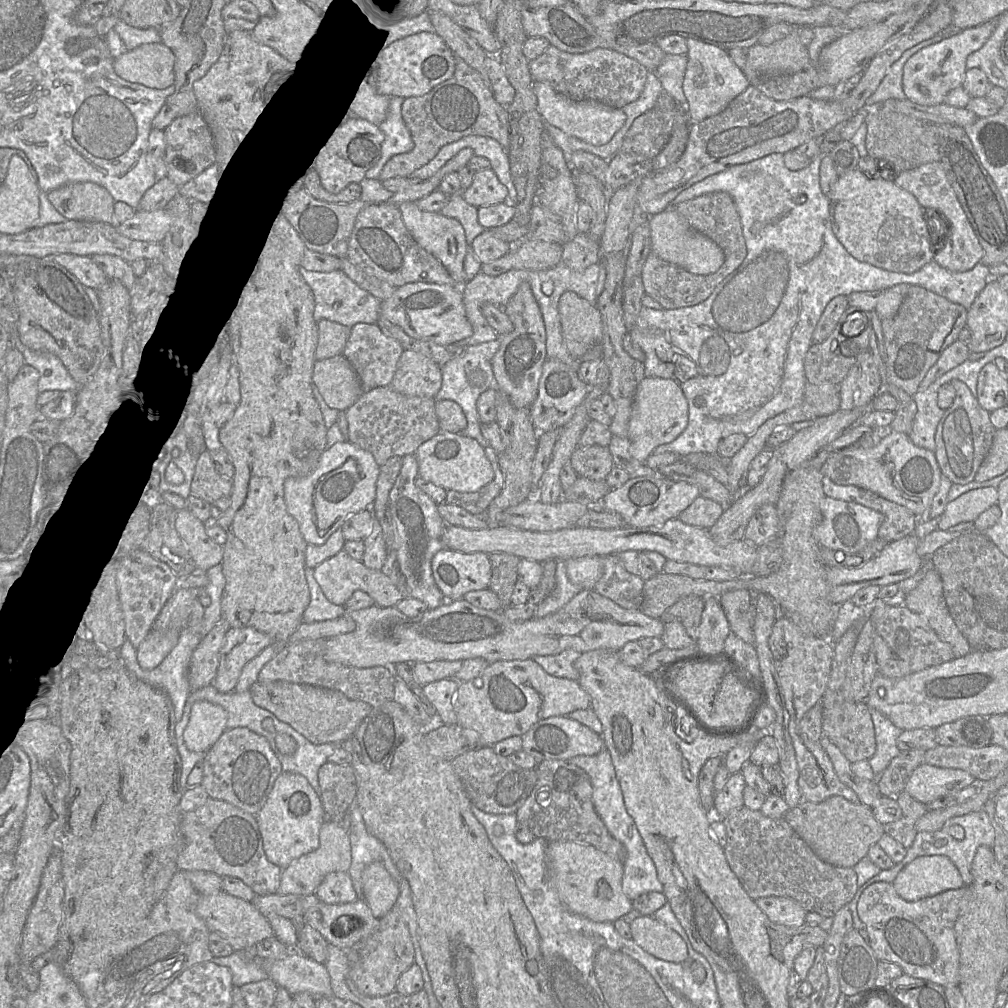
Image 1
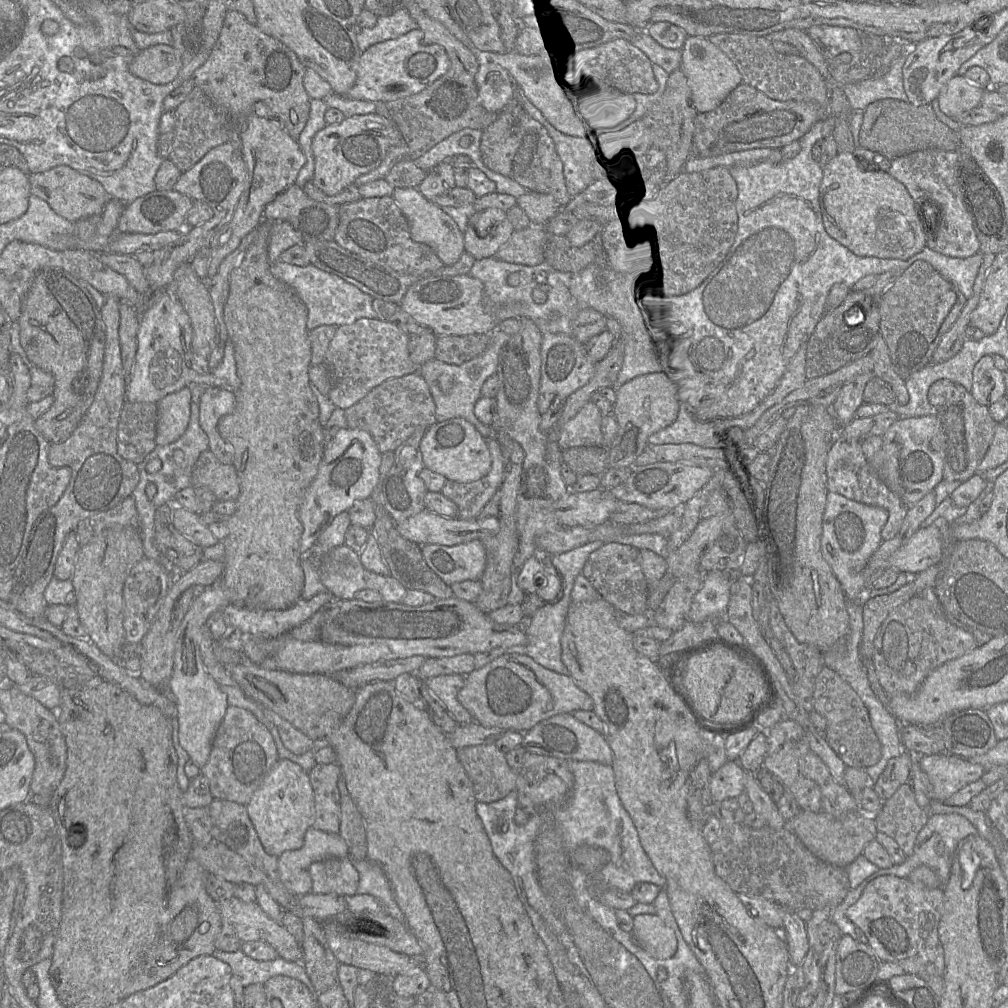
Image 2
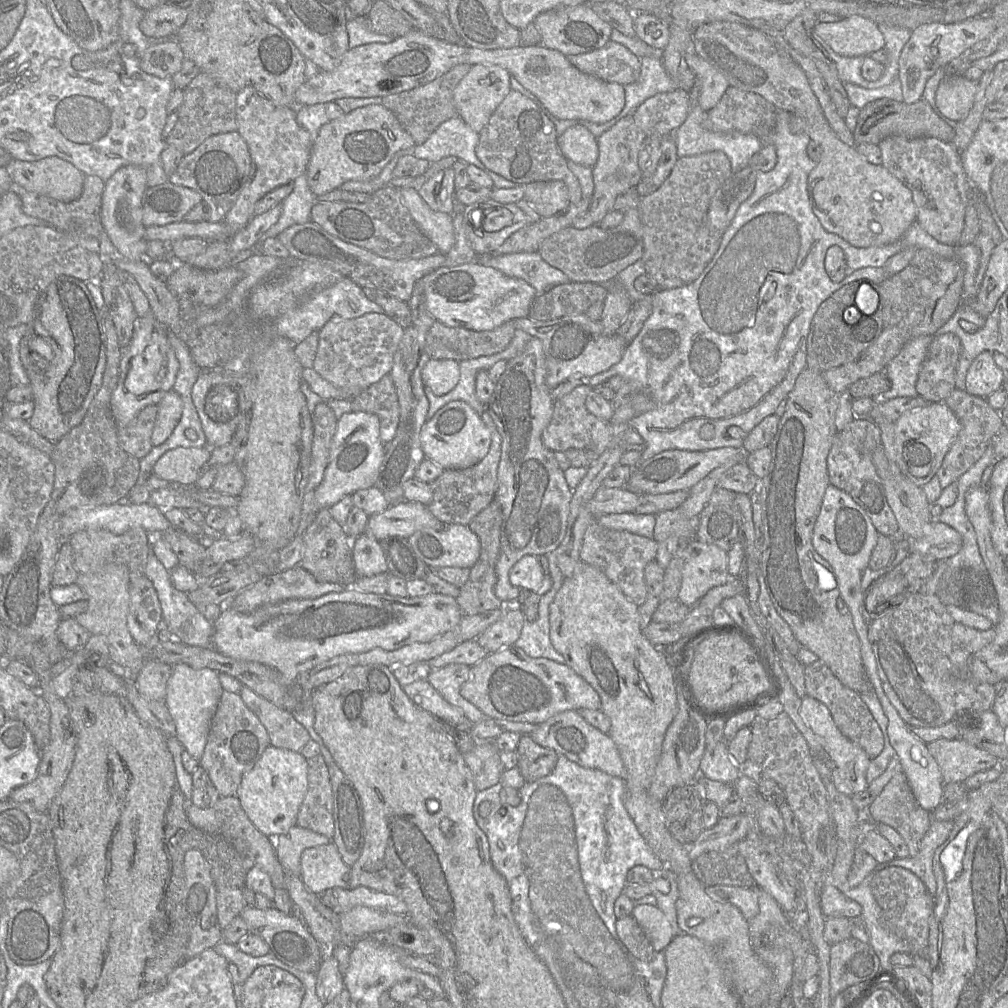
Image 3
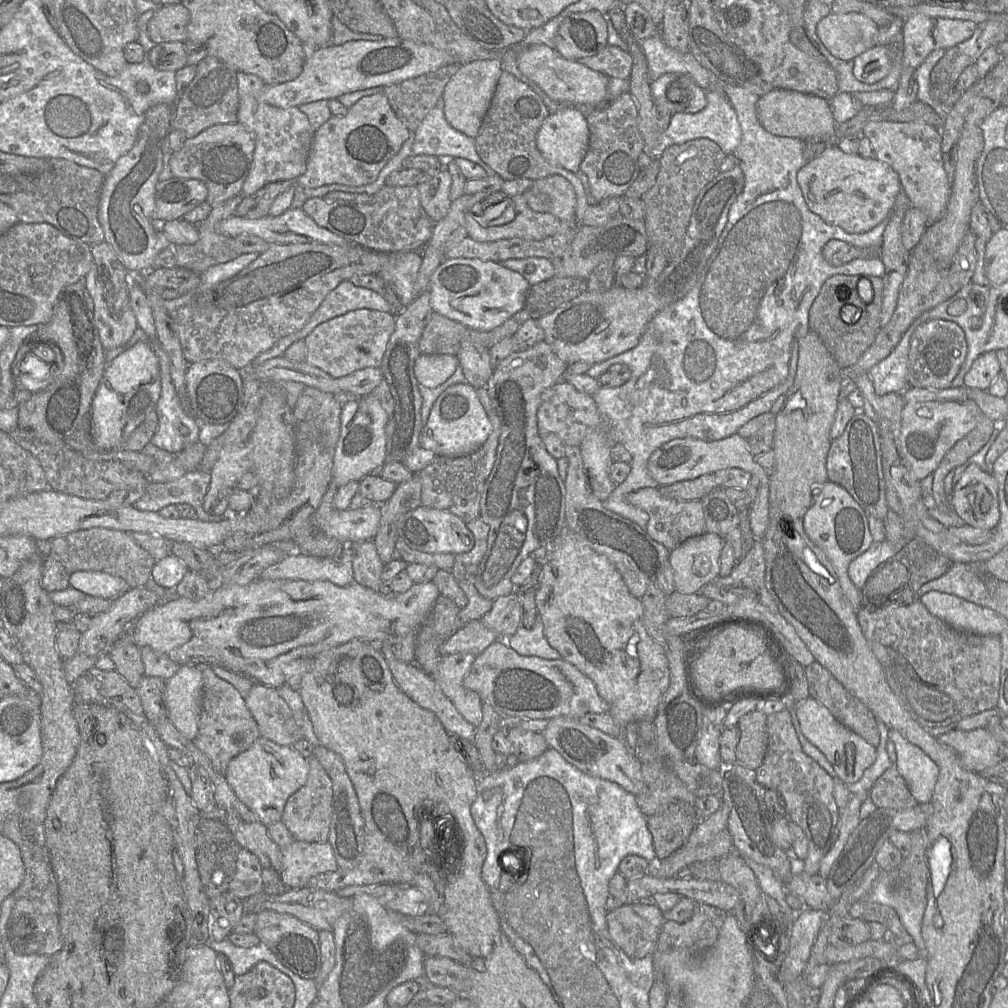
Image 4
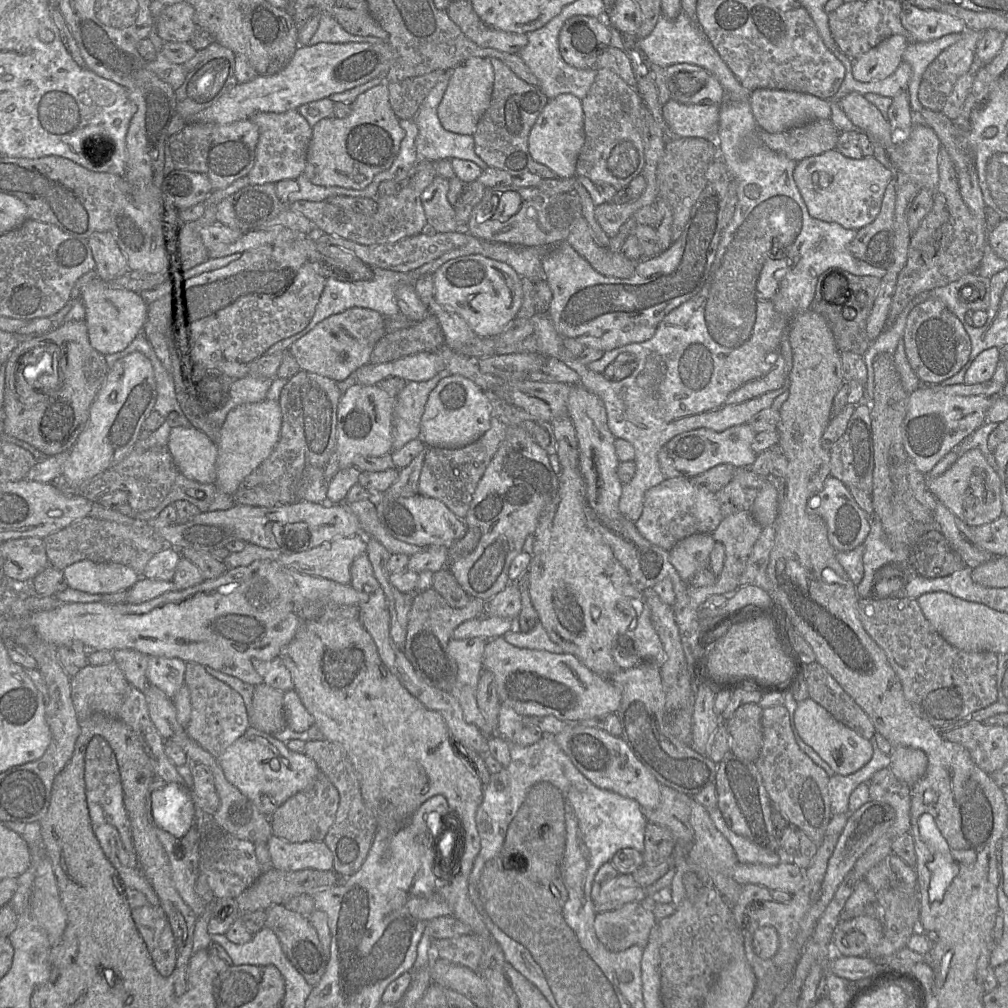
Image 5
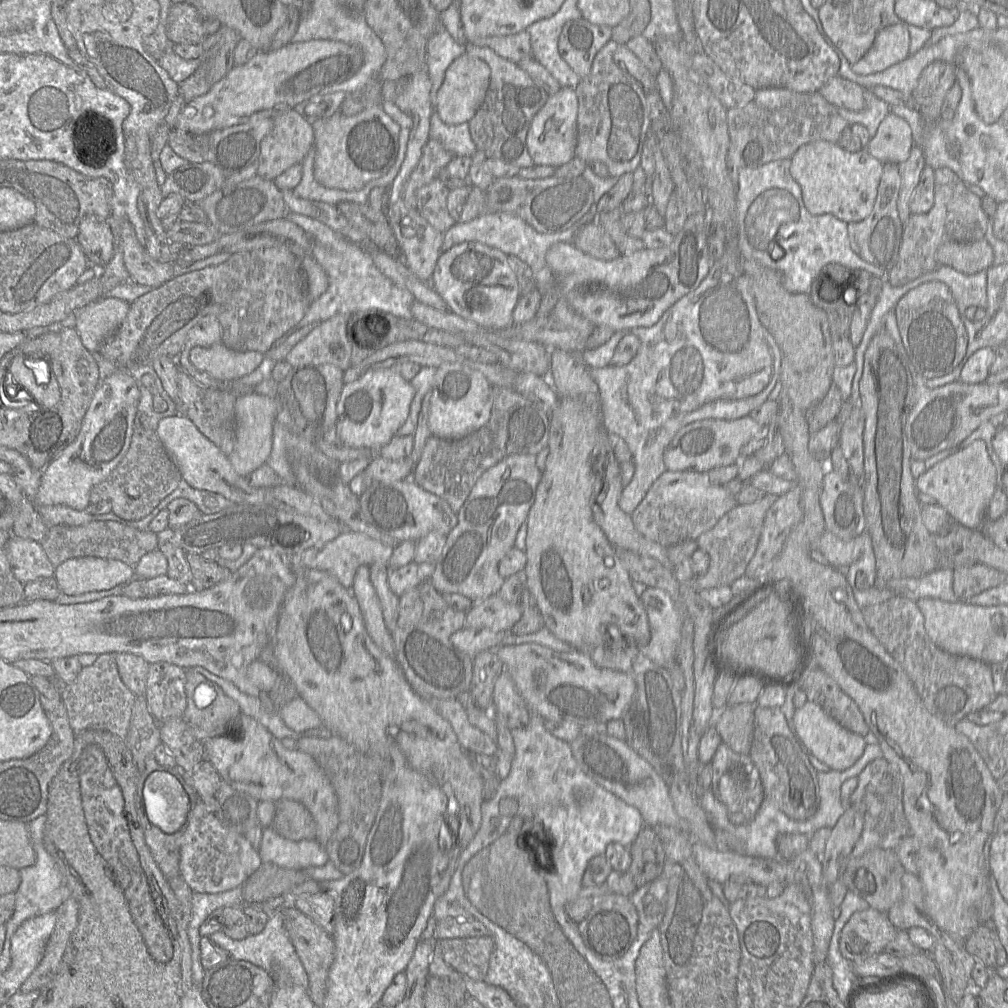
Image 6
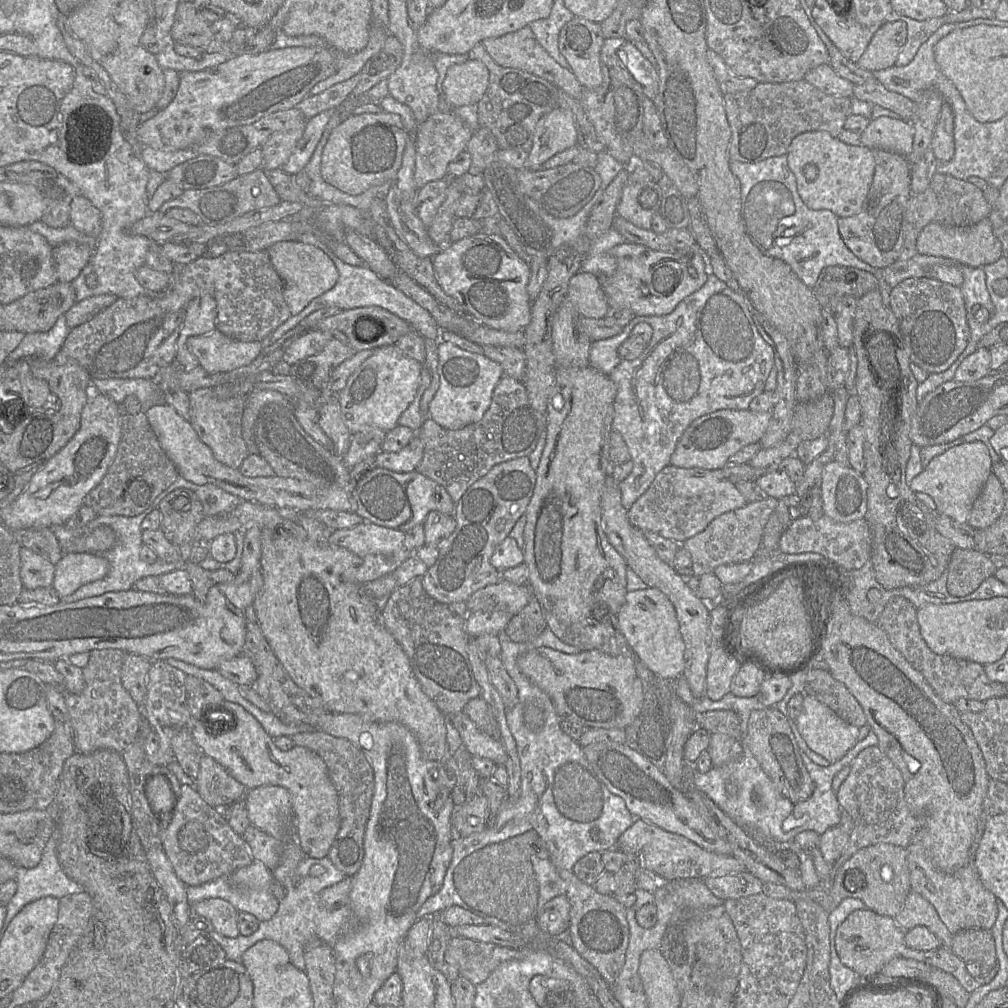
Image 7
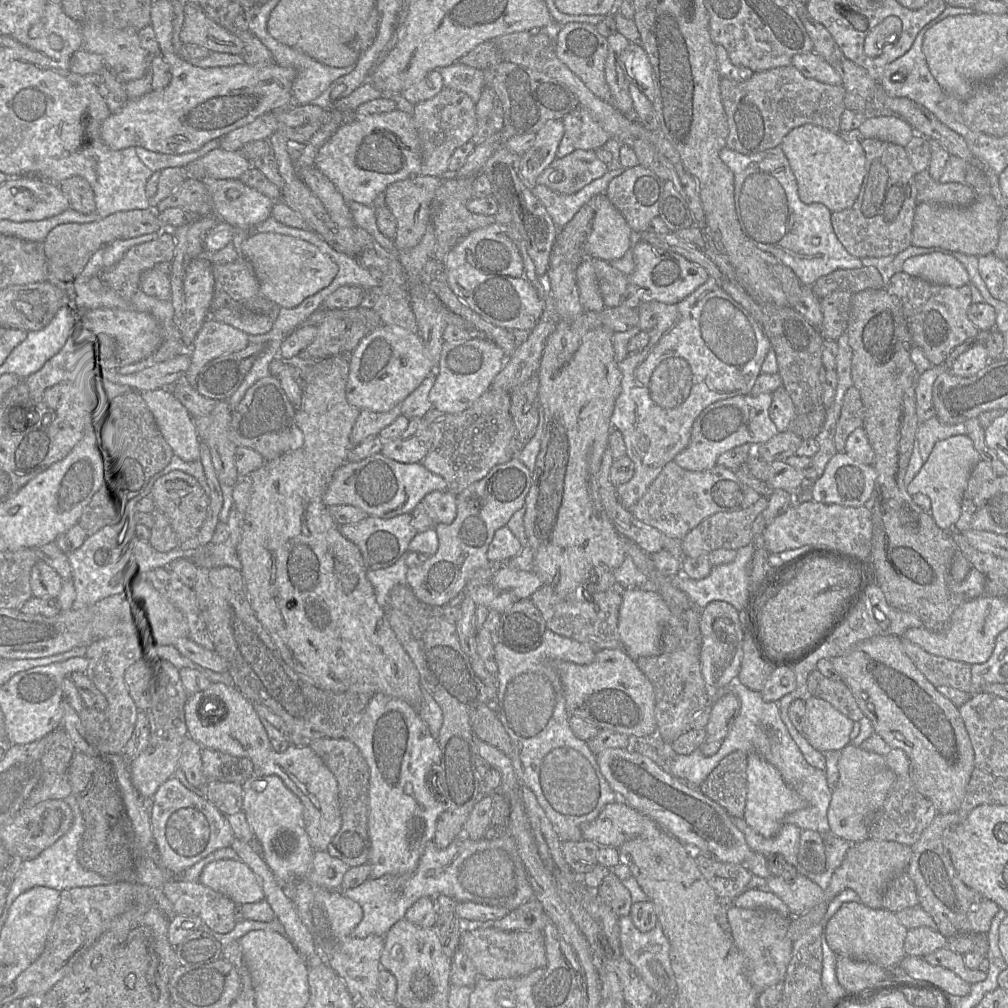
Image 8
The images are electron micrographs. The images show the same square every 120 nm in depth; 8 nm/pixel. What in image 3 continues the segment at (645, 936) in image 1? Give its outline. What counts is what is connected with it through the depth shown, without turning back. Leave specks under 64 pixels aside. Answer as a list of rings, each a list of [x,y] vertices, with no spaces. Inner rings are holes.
[[[649,904],[634,907],[632,915],[656,952],[663,952],[674,938],[672,926],[660,908]]]

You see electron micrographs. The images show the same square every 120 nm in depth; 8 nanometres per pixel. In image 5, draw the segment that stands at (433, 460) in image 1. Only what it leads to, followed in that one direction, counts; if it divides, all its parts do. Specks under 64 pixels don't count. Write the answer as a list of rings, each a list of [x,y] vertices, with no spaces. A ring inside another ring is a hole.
[[[451,374],[441,379],[430,393],[418,439],[426,447],[461,448],[479,439],[489,427],[490,409],[483,390],[466,377]]]

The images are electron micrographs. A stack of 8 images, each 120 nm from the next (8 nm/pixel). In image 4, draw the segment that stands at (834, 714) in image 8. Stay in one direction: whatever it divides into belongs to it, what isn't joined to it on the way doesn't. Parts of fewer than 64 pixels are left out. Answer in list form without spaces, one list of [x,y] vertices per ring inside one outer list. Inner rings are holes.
[[[812,697],[796,702],[796,716],[805,738],[816,746],[832,765],[839,779],[845,784],[857,782],[876,759],[876,748],[861,736],[848,729],[820,702]]]

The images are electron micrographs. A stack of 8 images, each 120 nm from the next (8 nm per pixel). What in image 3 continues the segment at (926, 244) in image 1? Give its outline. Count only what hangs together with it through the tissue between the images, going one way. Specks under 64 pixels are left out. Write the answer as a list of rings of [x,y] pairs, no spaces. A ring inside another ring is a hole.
[[[790,114],[790,131],[806,133],[821,146],[822,154],[809,173],[807,189],[811,208],[823,228],[856,248],[884,246],[900,240],[916,221],[912,193],[882,165],[874,165],[844,144],[829,124],[811,124],[802,116]]]

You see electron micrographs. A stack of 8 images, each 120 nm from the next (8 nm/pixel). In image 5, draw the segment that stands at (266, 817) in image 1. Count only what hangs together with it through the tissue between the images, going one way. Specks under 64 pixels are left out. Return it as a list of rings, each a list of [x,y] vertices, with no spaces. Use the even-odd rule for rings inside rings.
[[[252,726],[217,761],[227,781],[269,818],[287,799],[310,787],[320,772],[305,753],[289,750],[282,741]]]

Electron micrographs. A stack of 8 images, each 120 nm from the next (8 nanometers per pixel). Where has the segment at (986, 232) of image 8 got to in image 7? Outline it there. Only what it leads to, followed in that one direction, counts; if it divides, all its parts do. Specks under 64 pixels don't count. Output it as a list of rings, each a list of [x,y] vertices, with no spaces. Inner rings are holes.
[[[989,218],[965,227],[948,227],[930,223],[920,232],[916,247],[921,255],[950,258],[973,268],[983,268],[1003,256],[1002,245],[993,233]]]

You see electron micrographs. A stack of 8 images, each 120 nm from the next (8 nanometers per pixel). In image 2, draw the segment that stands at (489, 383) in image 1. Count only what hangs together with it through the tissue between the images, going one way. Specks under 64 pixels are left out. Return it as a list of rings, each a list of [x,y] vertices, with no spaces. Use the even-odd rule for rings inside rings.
[[[496,329],[492,332],[490,346],[482,354],[471,360],[460,365],[454,365],[433,359],[421,366],[420,374],[426,380],[435,403],[437,422],[457,417],[463,418],[470,422],[484,439],[496,439],[493,427],[480,422],[475,415],[474,408],[477,400],[481,397],[481,388],[484,382],[488,377],[496,373],[501,348],[510,337],[511,335]],[[442,373],[450,374],[454,379],[454,386],[448,393],[443,393],[438,386],[437,379]]]

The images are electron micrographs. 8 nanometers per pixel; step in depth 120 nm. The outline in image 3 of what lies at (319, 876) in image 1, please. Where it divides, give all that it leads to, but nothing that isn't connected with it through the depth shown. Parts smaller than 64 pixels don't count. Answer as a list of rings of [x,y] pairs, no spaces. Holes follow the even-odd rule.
[[[292,826],[274,839],[277,858],[285,872],[300,877],[301,854],[311,847],[328,844],[331,839],[311,830]]]

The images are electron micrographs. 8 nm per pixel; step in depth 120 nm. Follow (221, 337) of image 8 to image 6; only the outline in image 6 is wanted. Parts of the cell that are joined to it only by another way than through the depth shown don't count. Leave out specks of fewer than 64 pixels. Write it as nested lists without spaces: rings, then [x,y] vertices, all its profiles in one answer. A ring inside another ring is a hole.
[[[222,342],[210,347],[194,347],[189,354],[195,368],[210,374],[220,383],[232,383],[251,374],[261,364],[263,357],[264,354],[257,351],[232,350]]]

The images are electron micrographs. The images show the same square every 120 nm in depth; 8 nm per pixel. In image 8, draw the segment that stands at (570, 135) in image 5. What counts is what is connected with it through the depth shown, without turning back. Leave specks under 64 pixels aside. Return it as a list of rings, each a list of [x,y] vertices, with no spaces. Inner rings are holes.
[[[551,120],[536,133],[534,144],[522,155],[519,175],[530,190],[537,185],[539,175],[556,159],[563,135],[562,120]]]

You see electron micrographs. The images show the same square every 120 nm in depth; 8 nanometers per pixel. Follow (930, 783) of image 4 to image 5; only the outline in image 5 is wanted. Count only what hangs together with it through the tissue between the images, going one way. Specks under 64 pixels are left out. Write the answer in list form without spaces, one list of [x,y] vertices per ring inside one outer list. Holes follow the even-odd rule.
[[[895,746],[890,768],[899,780],[911,787],[925,774],[927,763],[927,756],[922,750]]]

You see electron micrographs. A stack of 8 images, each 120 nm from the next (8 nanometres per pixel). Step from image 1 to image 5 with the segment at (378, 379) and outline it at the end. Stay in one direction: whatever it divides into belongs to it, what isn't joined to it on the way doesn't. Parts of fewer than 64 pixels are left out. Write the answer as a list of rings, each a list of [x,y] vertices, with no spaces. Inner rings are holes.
[[[353,307],[317,324],[289,347],[301,370],[341,382],[358,368],[370,363],[377,342],[386,334],[386,318],[368,308]]]

